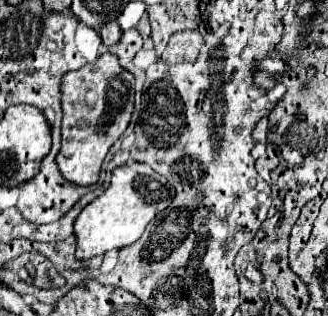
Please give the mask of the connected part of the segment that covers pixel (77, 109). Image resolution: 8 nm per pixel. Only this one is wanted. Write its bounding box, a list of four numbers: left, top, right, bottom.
[56,53,134,187]

